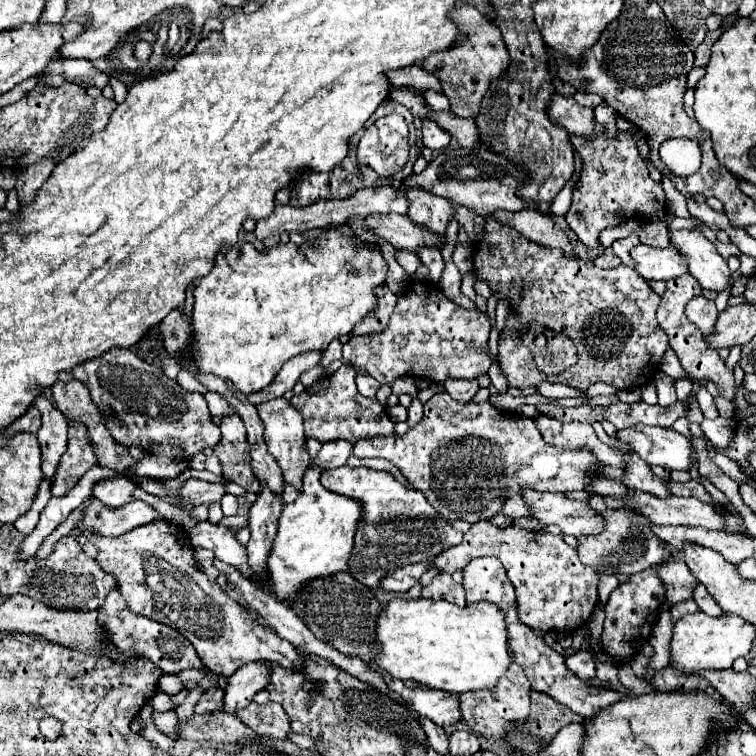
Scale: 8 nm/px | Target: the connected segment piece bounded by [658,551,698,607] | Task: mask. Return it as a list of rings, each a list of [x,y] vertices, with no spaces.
[[[672,551],[672,559],[668,559],[668,563],[664,563],[664,567],[660,567],[658,575],[660,575],[660,579],[664,579],[666,599],[668,599],[670,607],[690,599],[698,585],[696,577],[688,571],[688,565],[684,563],[684,555],[678,551]]]

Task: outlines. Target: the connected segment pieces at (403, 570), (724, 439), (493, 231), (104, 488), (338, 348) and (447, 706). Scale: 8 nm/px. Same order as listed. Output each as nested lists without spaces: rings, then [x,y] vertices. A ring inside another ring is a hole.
[[[426,563],[420,565],[408,565],[408,567],[400,567],[396,569],[392,575],[388,575],[388,579],[384,579],[384,583],[380,585],[382,591],[396,591],[396,593],[406,593],[410,587],[414,587],[418,583],[418,579],[422,577],[422,573],[426,573]]]
[[[718,417],[714,421],[710,419],[704,419],[700,423],[706,439],[710,443],[714,443],[721,451],[726,449],[726,447],[732,442],[733,439],[733,428],[732,419],[724,419],[724,417]]]
[[[486,217],[484,231],[474,243],[474,273],[490,285],[496,299],[510,301],[510,313],[498,339],[498,363],[510,385],[524,389],[548,379],[536,367],[530,349],[522,343],[532,321],[542,323],[552,333],[568,331],[570,339],[576,341],[576,365],[560,375],[550,375],[550,381],[560,381],[580,391],[586,391],[594,383],[608,383],[616,389],[638,389],[658,371],[668,349],[668,337],[656,323],[660,295],[632,267],[618,265],[604,271],[592,261],[566,259],[562,251],[540,247],[514,227]]]
[[[128,477],[102,479],[102,481],[98,481],[92,487],[92,495],[98,501],[102,501],[104,505],[108,505],[108,507],[120,507],[124,503],[130,503],[130,501],[140,499],[140,501],[150,503],[160,513],[160,509],[166,505],[160,499],[152,499],[152,495],[148,495],[146,491],[140,491],[140,487],[132,479],[128,479]]]
[[[338,339],[333,340],[324,351],[322,351],[322,359],[320,359],[320,365],[330,365],[332,361],[341,360],[343,361],[342,355],[343,345]]]
[[[380,671],[380,675],[388,683],[388,687],[392,687],[392,691],[396,691],[402,699],[406,699],[414,707],[414,711],[418,715],[432,719],[440,727],[456,725],[458,721],[462,721],[458,695],[448,693],[448,691],[440,691],[440,689],[430,691],[428,687],[424,687],[426,691],[410,689],[400,679],[392,679],[392,675],[388,675],[386,671]]]

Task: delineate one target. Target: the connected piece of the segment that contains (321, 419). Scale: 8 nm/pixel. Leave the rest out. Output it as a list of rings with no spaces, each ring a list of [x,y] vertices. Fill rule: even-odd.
[[[342,365],[334,375],[320,379],[318,383],[306,387],[302,395],[294,395],[294,409],[304,417],[306,437],[314,437],[318,441],[338,441],[346,439],[356,443],[358,439],[392,435],[394,423],[388,419],[386,411],[378,405],[376,399],[362,397],[356,389],[356,371],[352,367]]]

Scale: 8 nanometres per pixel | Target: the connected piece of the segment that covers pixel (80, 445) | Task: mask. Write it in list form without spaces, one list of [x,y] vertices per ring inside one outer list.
[[[70,423],[68,449],[60,459],[54,483],[50,487],[52,495],[64,495],[94,465],[96,465],[96,455],[92,451],[92,445],[88,443],[84,427],[80,427],[80,423]]]

